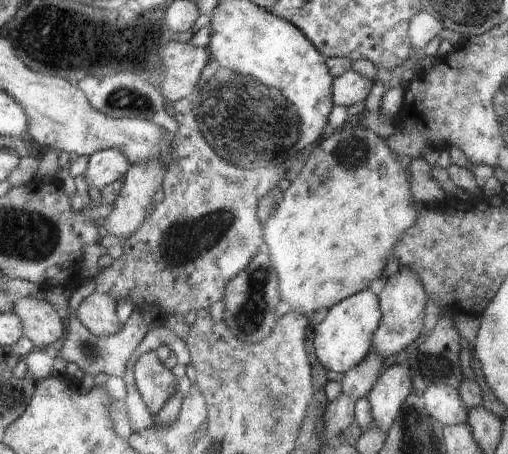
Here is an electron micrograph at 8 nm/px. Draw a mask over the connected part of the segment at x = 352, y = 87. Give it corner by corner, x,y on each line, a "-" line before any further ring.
352,68
345,74
335,77
333,80
332,101
335,107
349,108
353,104
363,102
371,92
374,82
369,78
363,78

